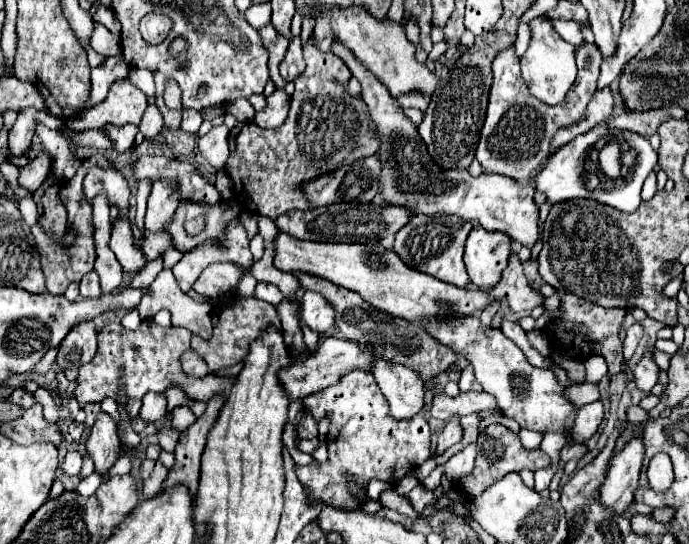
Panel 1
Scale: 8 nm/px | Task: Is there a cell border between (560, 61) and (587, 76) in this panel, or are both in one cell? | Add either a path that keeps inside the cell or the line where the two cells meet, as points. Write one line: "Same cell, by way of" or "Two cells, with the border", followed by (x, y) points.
Two cells, with the border (557, 105), (564, 101), (567, 94), (570, 93), (572, 85), (574, 84), (574, 81), (577, 77), (577, 63), (575, 62), (575, 46)

